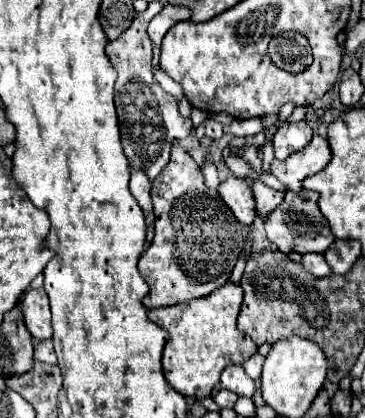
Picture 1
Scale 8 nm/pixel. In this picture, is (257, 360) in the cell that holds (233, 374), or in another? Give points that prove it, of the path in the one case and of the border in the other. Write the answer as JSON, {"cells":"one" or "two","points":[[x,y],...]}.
{"cells":"two","points":[[242,364],[244,371],[255,381]]}

